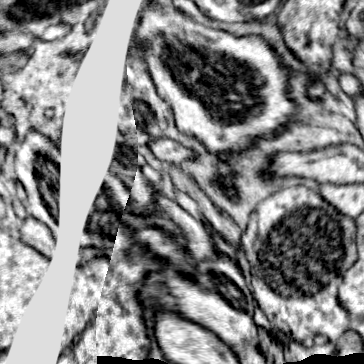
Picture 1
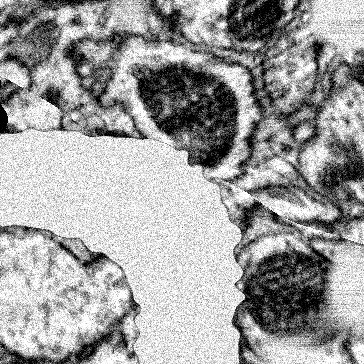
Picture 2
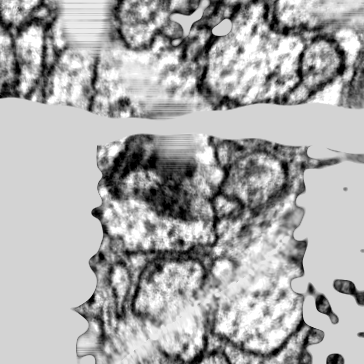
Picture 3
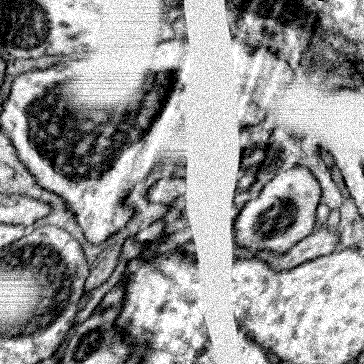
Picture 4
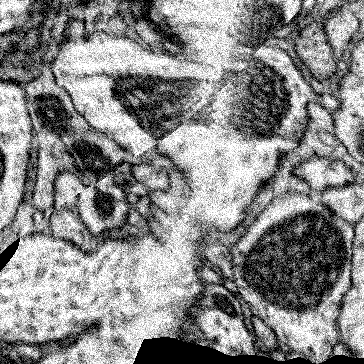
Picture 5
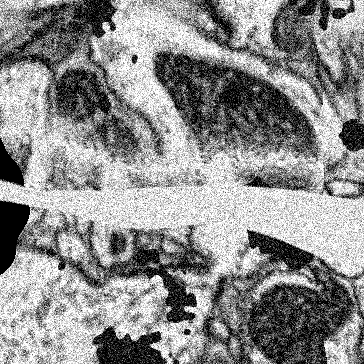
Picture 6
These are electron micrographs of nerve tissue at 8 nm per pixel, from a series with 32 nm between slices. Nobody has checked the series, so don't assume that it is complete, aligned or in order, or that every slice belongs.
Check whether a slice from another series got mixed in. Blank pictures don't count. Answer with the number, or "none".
3

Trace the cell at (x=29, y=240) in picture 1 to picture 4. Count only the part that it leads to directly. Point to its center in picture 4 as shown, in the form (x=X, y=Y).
(x=320, y=243)

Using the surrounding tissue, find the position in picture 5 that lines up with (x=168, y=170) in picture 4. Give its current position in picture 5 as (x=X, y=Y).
(x=155, y=156)

